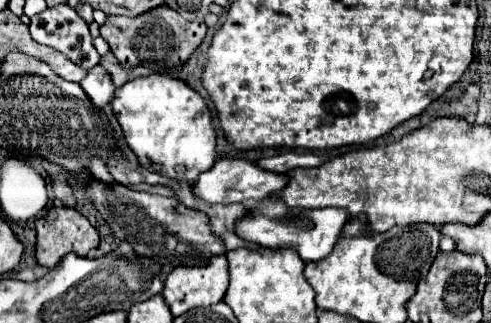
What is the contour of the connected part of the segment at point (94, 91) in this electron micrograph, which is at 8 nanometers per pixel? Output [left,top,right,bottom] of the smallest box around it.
[79,65,115,109]

